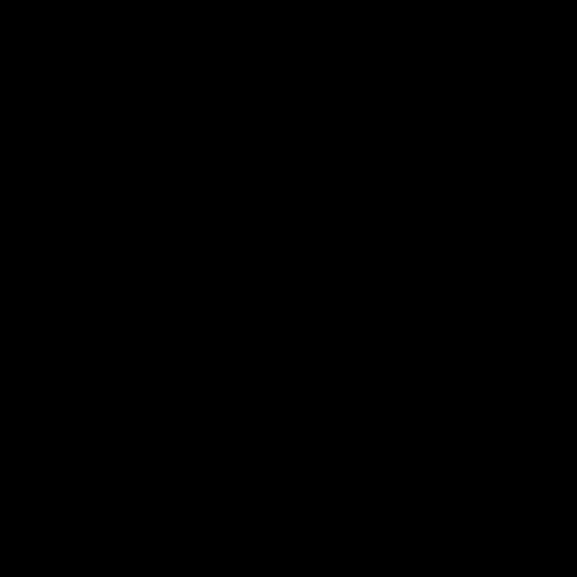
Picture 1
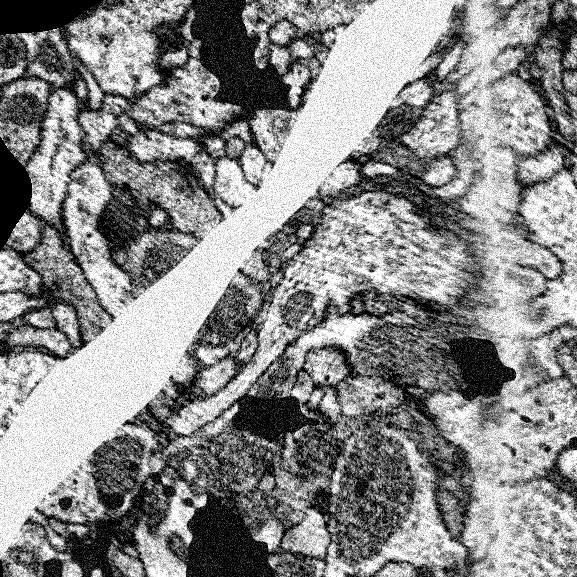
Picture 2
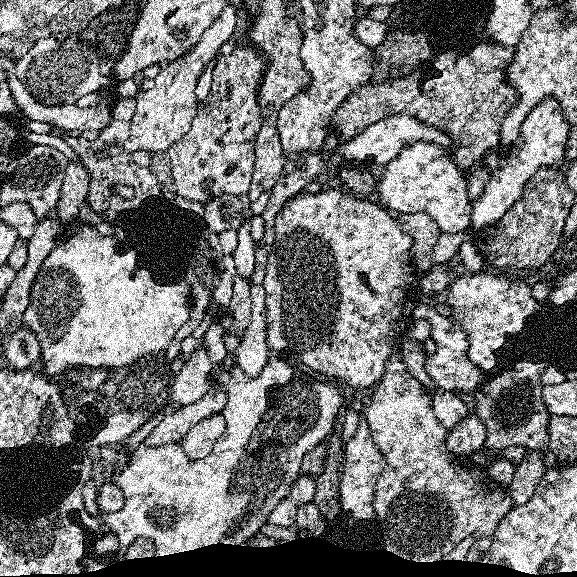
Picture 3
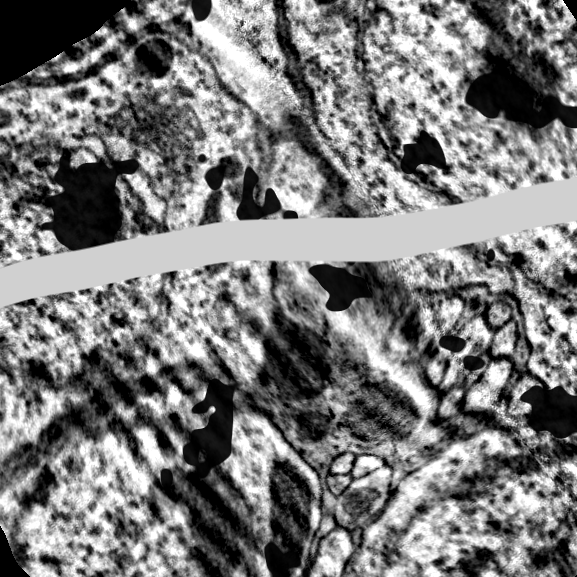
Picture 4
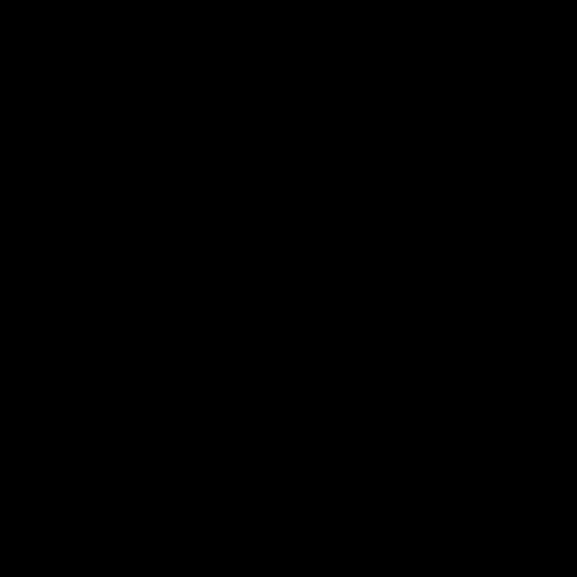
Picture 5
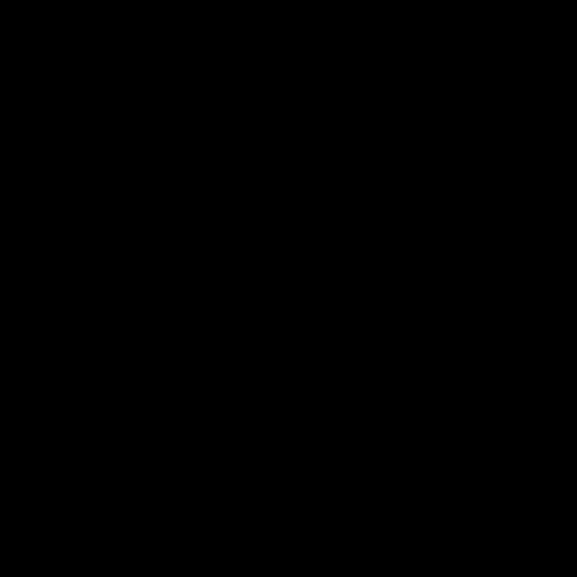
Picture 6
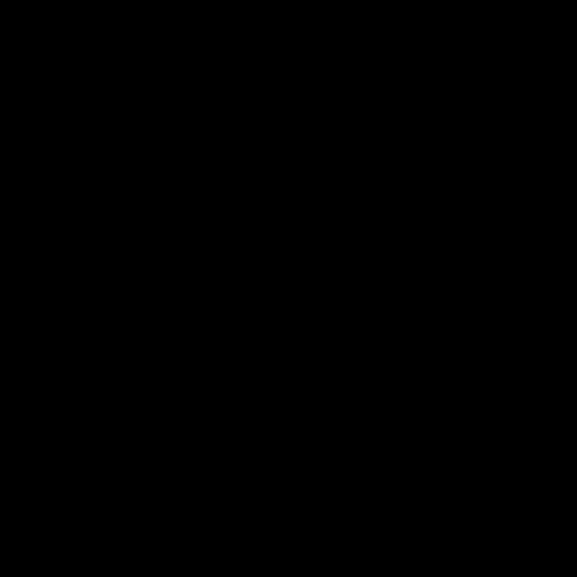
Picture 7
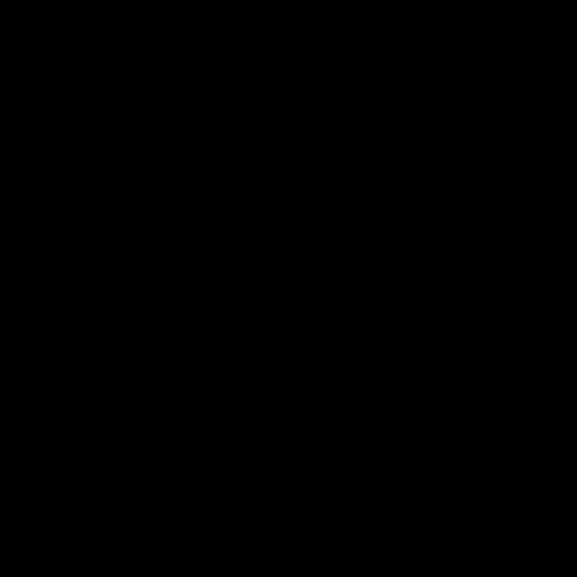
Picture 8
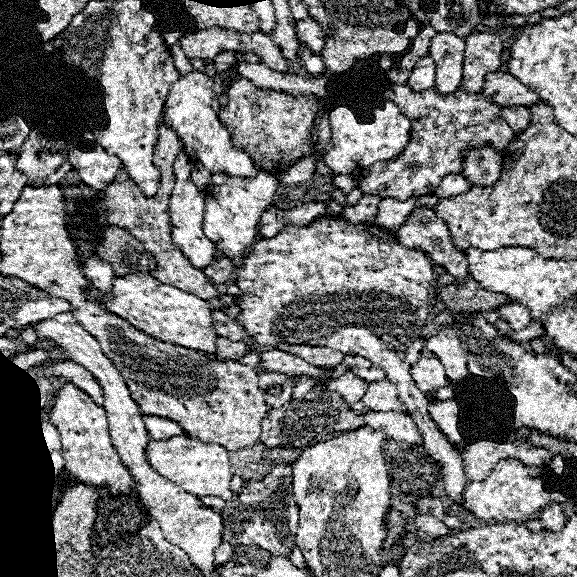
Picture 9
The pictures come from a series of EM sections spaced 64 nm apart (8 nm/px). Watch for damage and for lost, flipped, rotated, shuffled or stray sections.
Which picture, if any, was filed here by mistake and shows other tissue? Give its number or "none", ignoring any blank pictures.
4

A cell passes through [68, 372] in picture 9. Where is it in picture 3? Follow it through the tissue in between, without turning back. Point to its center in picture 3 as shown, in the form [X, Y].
[165, 112]

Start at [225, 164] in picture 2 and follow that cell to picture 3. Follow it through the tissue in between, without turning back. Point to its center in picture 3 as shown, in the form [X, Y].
[382, 140]

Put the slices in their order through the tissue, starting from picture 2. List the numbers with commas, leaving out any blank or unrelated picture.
2, 9, 3

